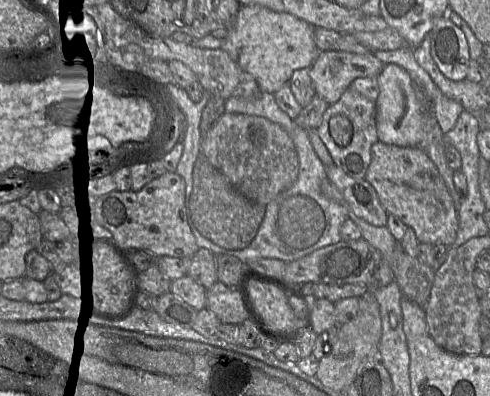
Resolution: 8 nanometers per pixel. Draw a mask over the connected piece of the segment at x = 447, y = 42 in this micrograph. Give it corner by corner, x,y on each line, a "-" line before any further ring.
444,16
434,21
429,37
431,55
439,70
454,81
466,79
470,49
462,29

